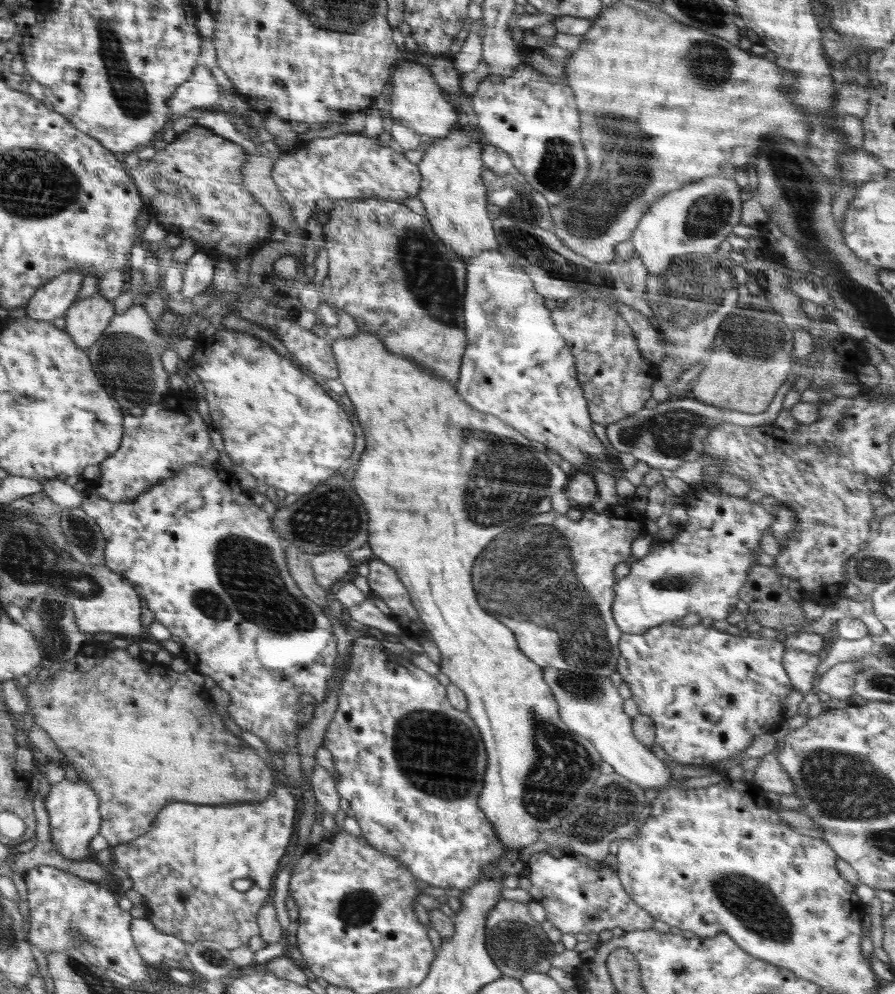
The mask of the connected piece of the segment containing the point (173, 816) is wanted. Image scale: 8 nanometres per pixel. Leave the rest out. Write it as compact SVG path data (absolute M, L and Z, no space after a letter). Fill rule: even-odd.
M281 781L274 782L274 786L270 789L270 796L266 797L262 802L252 802L244 801L242 803L228 803L228 804L218 804L218 806L196 806L196 804L188 804L188 802L174 802L174 804L169 804L164 806L162 810L158 813L155 818L153 826L150 828L148 833L142 834L140 837L134 838L132 841L127 843L122 843L121 845L115 846L110 849L114 865L117 869L124 870L126 874L130 877L132 882L129 887L139 892L144 897L144 908L150 912L150 921L155 929L165 932L166 934L172 934L177 936L184 943L193 944L198 940L212 940L213 942L218 942L222 944L224 948L232 950L234 948L242 947L248 948L248 942L253 936L259 936L261 932L259 931L259 925L257 923L258 912L260 908L265 906L268 902L268 898L273 894L273 881L275 880L275 873L280 866L280 859L287 856L286 848L290 844L290 838L294 834L294 822L296 822L296 815L301 807L301 799L299 794L290 787L288 783ZM192 878L198 878L200 884L198 886L192 886ZM238 878L250 878L252 880L252 886L250 890L246 892L234 892L232 888L232 882L238 880Z

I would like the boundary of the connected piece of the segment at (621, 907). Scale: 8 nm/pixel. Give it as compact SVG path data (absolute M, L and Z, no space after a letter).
M548 852L532 854L526 862L528 880L530 880L530 900L538 902L546 910L546 918L561 934L600 934L605 930L620 928L626 933L653 928L655 918L639 907L622 887L618 871L608 867L603 861L588 858L583 854L564 855L555 858Z

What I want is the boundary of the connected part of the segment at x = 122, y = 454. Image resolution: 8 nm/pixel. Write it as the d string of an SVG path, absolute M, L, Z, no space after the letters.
M150 404L140 416L126 414L125 436L120 449L108 460L98 465L100 476L90 485L101 498L114 503L134 501L148 486L175 476L186 464L198 464L205 468L219 467L219 452L212 445L207 424L198 408L190 406L188 414L175 407Z

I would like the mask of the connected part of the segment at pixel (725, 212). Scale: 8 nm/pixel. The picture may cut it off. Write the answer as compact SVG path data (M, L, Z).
M726 176L704 178L702 182L684 186L674 194L664 194L650 205L629 238L648 275L664 274L665 268L678 257L701 258L719 252L720 242L727 240L734 225L740 223L743 203L738 194L741 188L736 184L735 180L728 180Z

